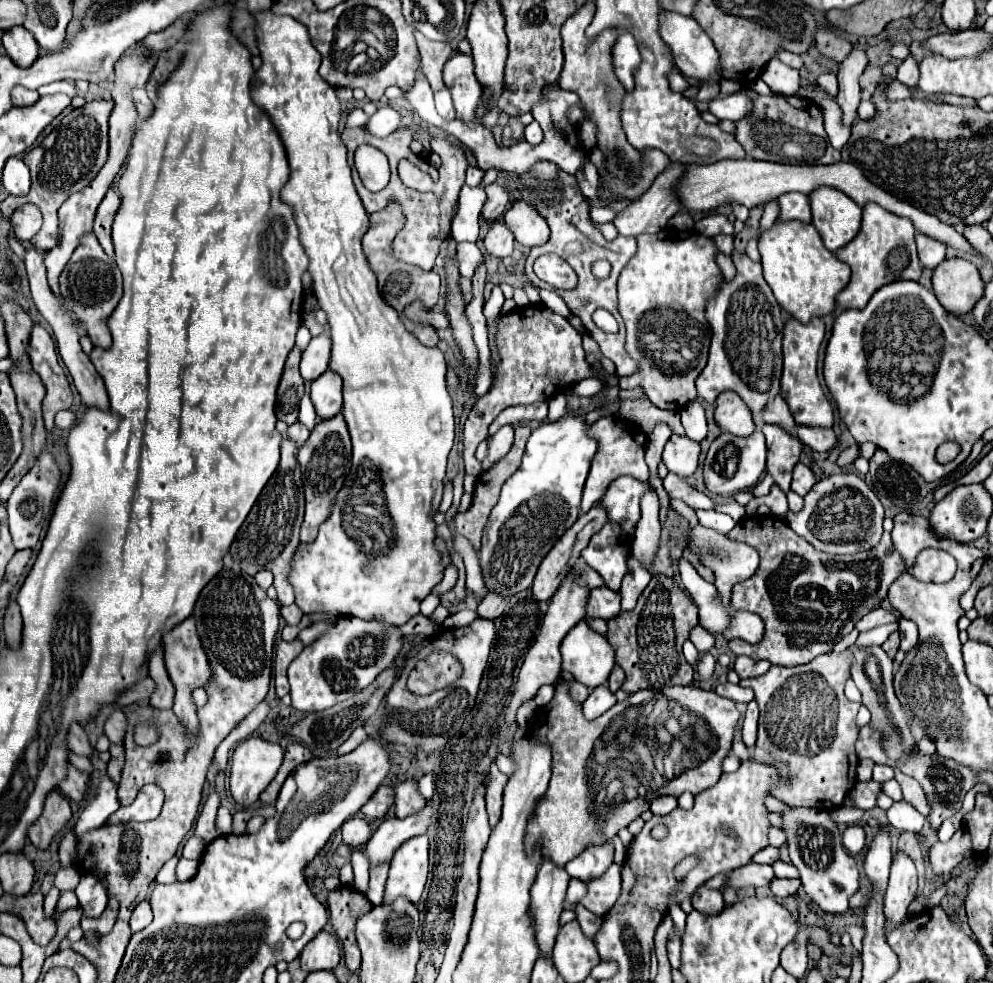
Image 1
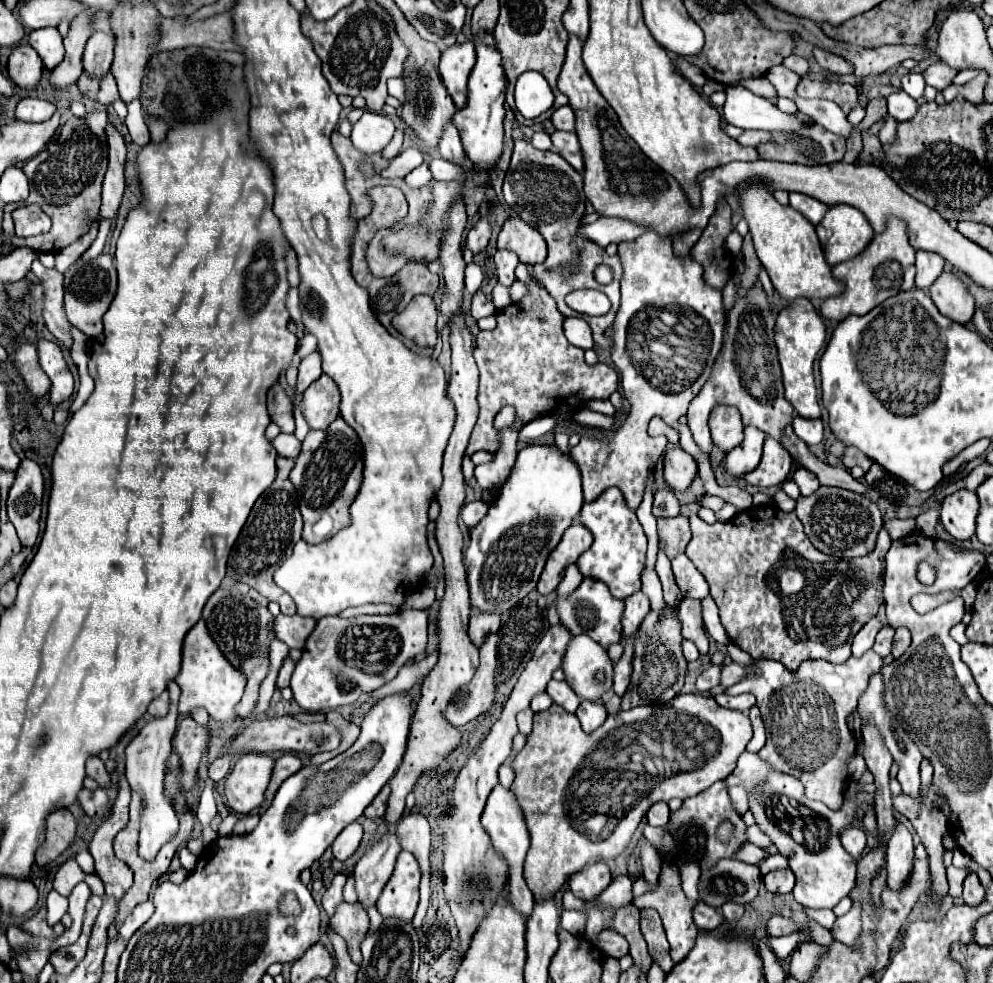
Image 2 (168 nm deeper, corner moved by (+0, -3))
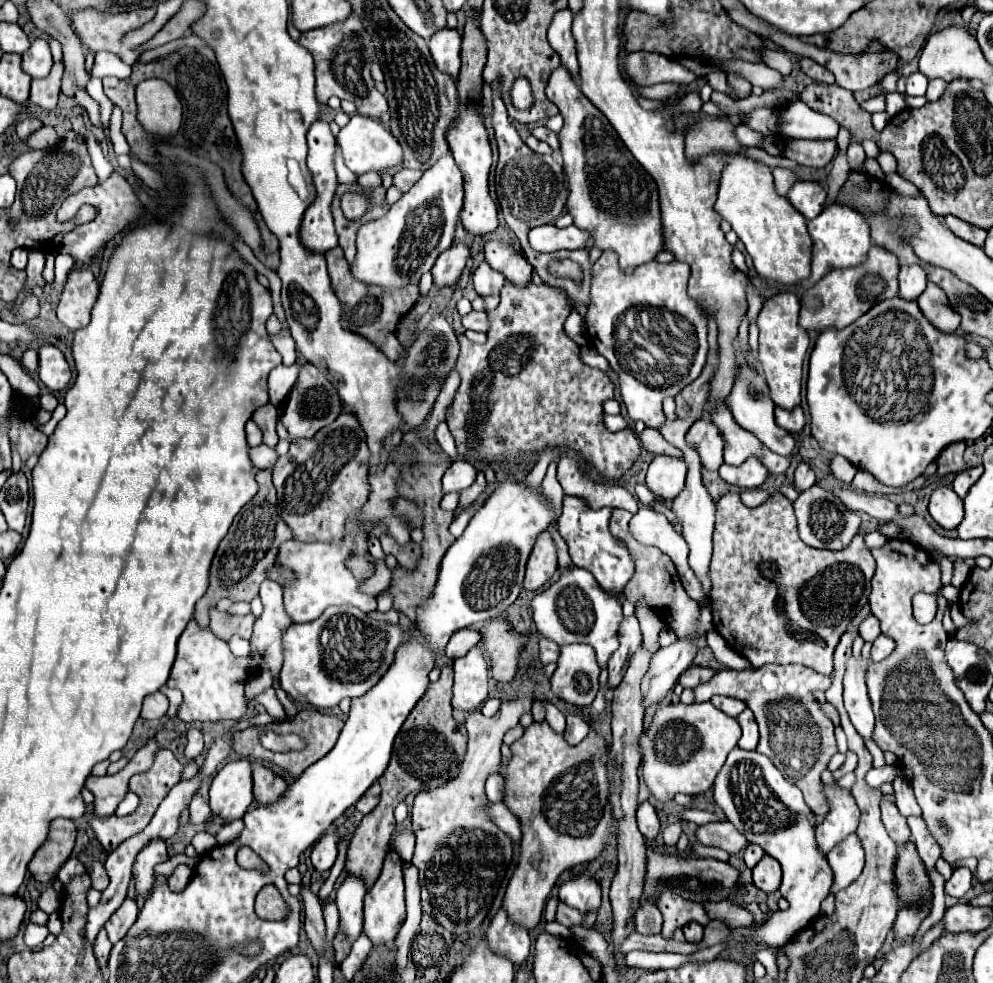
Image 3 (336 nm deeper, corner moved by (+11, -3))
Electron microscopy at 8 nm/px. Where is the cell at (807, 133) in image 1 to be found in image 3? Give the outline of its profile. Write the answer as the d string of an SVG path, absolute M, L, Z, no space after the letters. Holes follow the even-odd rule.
M815 139L815 141L789 141L785 147L785 157L793 159L805 167L825 167L837 153L835 139Z

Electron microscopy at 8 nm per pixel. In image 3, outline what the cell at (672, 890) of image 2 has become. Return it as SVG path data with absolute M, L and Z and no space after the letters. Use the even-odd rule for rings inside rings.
M663 891L661 895L657 895L655 905L663 915L663 929L661 929L663 939L673 939L673 933L689 921L697 921L703 927L709 925L709 921L711 921L701 903L687 901L671 891Z

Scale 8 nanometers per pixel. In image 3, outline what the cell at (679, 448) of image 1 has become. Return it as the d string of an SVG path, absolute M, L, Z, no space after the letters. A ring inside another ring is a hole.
M655 455L647 469L647 487L659 499L675 499L685 483L687 465L683 459L669 455Z

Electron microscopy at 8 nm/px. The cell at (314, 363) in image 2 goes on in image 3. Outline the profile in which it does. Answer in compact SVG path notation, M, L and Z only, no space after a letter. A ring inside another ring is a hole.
M293 363L289 367L279 365L271 371L271 375L269 375L269 403L279 407L285 401L285 397L297 383L299 371L301 371L301 363Z

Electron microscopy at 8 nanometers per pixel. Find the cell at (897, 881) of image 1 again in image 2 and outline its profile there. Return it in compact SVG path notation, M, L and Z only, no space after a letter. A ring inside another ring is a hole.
M898 821L888 841L888 887L898 891L912 871L914 843L912 833Z

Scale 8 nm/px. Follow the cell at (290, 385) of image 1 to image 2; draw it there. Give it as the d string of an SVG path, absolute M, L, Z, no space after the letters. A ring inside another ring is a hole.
M274 385L268 391L268 413L270 413L270 419L282 429L282 433L294 431L292 403L290 403L286 391L280 385Z

